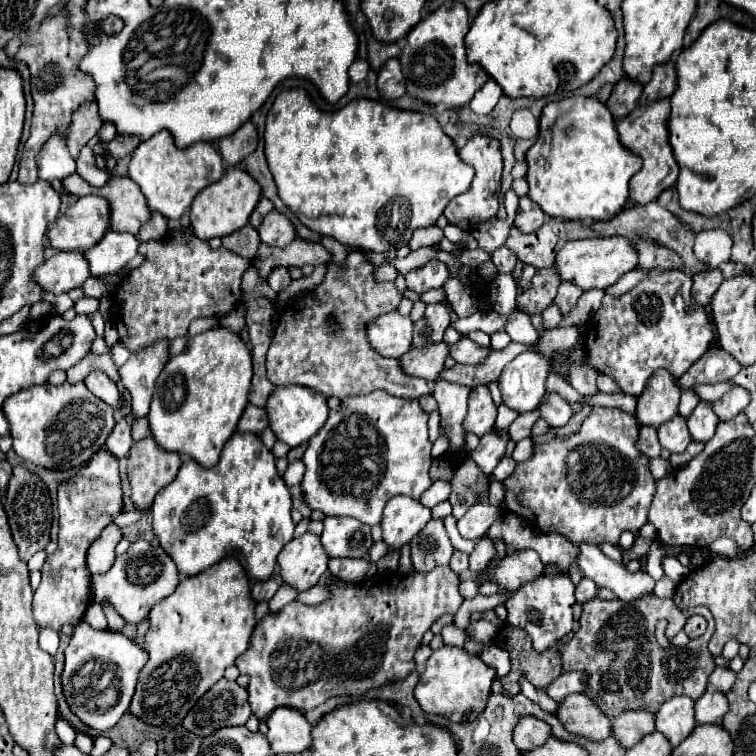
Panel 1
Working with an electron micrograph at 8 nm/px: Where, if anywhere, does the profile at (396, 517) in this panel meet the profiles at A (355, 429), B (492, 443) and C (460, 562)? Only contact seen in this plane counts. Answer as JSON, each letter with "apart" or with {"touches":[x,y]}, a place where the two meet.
{"A":{"touches":[391,498]},"B":"apart","C":"apart"}

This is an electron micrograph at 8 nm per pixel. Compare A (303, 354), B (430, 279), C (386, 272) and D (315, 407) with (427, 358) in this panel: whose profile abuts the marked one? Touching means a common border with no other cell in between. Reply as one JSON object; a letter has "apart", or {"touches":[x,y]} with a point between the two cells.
{"A":{"touches":[413,376]},"B":"apart","C":"apart","D":"apart"}

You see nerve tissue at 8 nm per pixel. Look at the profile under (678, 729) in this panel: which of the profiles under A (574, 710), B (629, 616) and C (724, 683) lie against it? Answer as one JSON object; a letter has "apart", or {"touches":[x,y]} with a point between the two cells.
{"A":"apart","B":{"touches":[675,696]},"C":"apart"}

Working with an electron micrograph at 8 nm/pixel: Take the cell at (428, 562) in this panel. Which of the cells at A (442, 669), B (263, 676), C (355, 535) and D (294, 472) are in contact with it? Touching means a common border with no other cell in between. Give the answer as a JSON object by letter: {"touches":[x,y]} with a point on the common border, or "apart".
{"A":"apart","B":{"touches":[433,569]},"C":"apart","D":"apart"}

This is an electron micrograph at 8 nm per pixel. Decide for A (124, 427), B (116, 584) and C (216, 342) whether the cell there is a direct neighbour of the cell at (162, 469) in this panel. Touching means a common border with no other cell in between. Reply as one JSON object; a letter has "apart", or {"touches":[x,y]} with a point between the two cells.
{"A":{"touches":[130,449]},"B":"apart","C":{"touches":[166,449]}}

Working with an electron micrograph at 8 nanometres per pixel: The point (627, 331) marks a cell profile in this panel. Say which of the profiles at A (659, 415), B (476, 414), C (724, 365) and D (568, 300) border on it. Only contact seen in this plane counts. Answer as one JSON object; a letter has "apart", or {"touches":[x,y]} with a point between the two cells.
{"A":{"touches":[651,376]},"B":"apart","C":{"touches":[694,361]},"D":"apart"}

